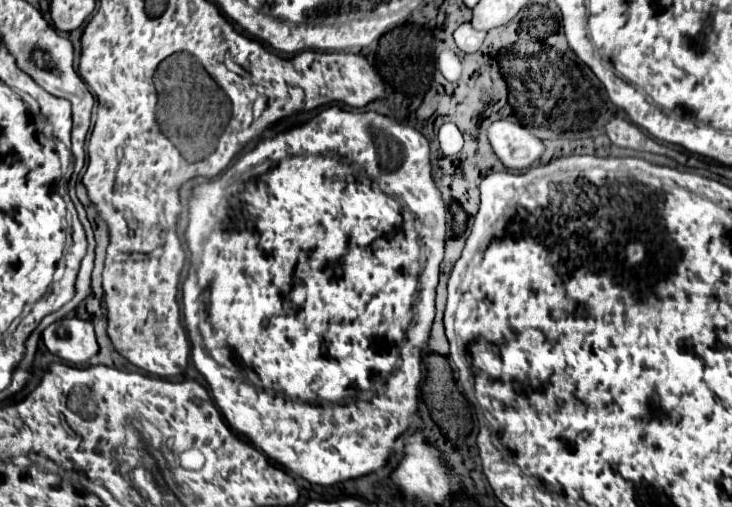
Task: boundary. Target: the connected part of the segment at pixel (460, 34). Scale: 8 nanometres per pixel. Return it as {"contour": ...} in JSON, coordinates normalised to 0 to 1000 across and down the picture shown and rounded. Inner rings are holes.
{"contour":[[[642,45],[628,49],[623,57],[623,65],[620,65],[620,81],[634,105],[653,101],[658,93],[658,85],[661,85],[661,73],[664,73],[664,65],[661,61],[650,61]]]}

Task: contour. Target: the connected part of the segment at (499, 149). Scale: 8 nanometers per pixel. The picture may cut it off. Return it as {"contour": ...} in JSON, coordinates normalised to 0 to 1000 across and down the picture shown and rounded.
{"contour":[[[675,239],[667,274],[680,314],[694,333],[719,333],[743,302],[743,286],[721,254],[697,239]]]}

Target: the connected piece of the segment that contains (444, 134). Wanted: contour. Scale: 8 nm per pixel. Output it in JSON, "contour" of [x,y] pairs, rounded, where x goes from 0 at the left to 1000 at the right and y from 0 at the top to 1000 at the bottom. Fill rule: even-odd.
{"contour":[[[607,243],[601,250],[598,278],[601,278],[601,290],[604,290],[607,306],[623,306],[623,302],[628,302],[628,294],[634,286],[631,262],[628,262],[628,254],[620,243]]]}

